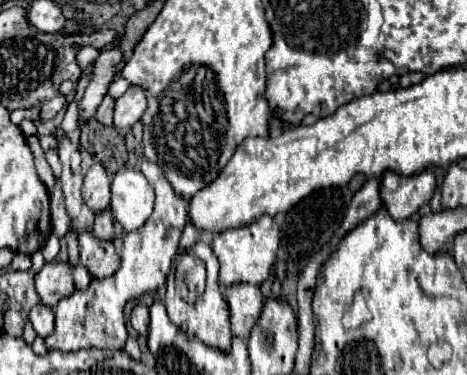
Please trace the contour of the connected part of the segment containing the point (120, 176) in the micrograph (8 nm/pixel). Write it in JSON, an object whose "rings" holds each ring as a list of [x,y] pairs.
{"rings":[[[122,168],[112,180],[112,214],[126,232],[146,224],[154,206],[154,190],[142,172]]]}

